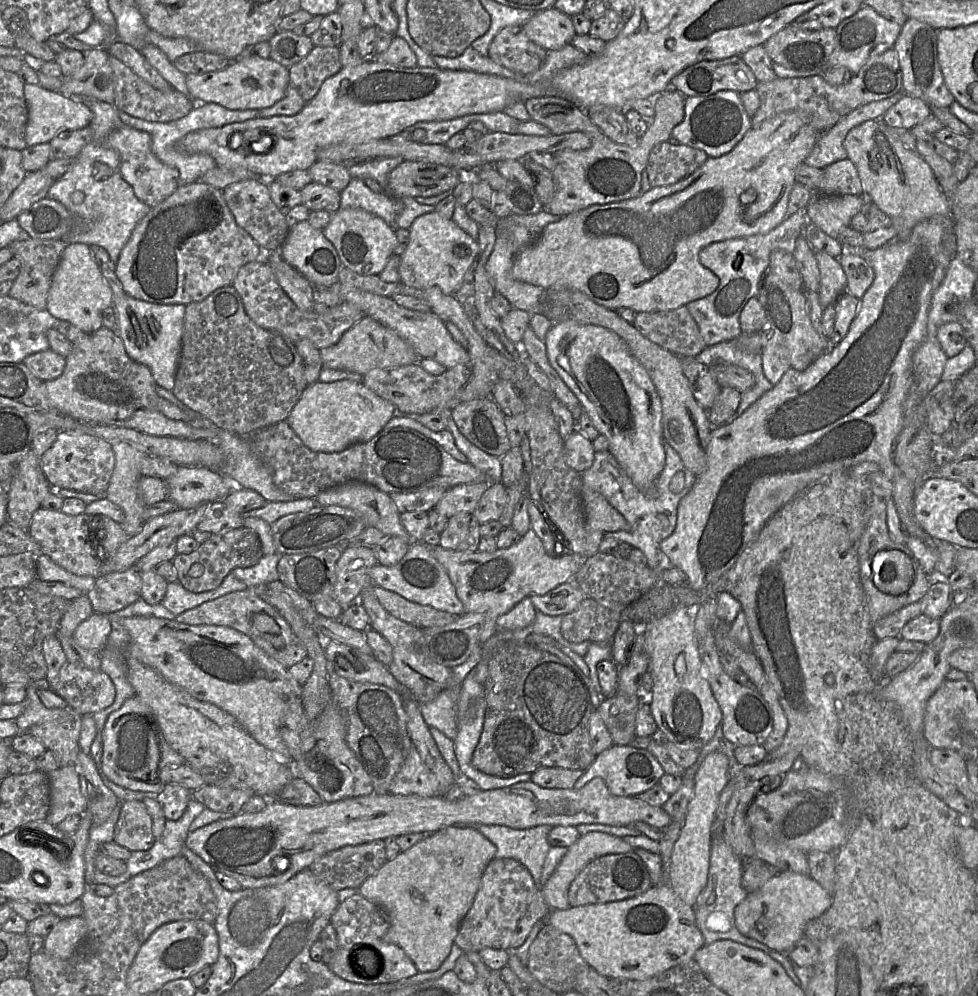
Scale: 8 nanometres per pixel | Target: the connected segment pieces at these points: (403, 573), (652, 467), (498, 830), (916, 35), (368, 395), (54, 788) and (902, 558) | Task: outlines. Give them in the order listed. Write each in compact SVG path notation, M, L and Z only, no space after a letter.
M423 541L410 544L404 557L394 566L387 567L377 563L371 569L370 575L373 584L393 591L409 601L432 606L456 616L465 613L464 605L458 598L447 571Z
M570 321L556 322L547 332L544 342L551 365L576 395L599 433L607 438L609 451L640 490L652 493L654 484L665 466L666 454L662 403L645 368L632 355L623 339L602 326Z
M456 823L452 826L459 828L474 828L489 839L497 848L495 858L512 858L521 862L538 883L542 874L544 862L550 848L548 834L553 828L550 825L539 825L526 829L514 829L502 825L484 825L473 823Z
M908 18L902 25L893 46L903 74L903 91L924 100L930 107L950 107L954 96L945 85L938 61L937 30L915 18Z
M352 380L329 383L317 381L307 385L286 421L308 448L316 452L333 453L341 452L353 444L370 440L396 414L397 410L392 403L381 398L362 383Z
M74 764L62 766L49 776L50 809L46 820L58 826L70 815L83 815L87 802L80 789L80 779Z
M900 550L877 552L871 562L872 580L882 592L899 595L913 582L914 569L910 558Z

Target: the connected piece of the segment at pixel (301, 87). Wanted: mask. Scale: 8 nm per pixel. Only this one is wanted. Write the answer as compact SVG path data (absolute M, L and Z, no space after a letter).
M314 46L302 60L288 68L290 85L308 102L318 93L322 83L341 68L337 46Z

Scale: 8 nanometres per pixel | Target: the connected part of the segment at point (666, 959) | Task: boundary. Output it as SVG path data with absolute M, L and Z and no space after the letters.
M685 779L681 787L670 795L669 799L661 806L671 818L669 825L664 829L663 837L659 841L662 883L653 885L640 895L624 900L550 910L547 923L571 936L583 960L600 975L609 979L645 980L670 968L687 963L693 959L695 952L704 946L703 935L696 926L693 907L683 902L668 884L672 851L684 824L688 804L693 795L694 779Z

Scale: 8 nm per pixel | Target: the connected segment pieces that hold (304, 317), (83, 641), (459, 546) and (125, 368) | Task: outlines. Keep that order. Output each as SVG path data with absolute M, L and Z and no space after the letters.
M262 260L243 265L231 286L242 298L247 315L258 326L284 335L293 344L307 339L319 350L336 344L347 330L366 317L359 307L345 301L322 314L300 310L278 284L270 266Z
M93 612L82 621L74 632L76 643L86 650L99 652L111 633L111 622L107 614Z
M458 513L448 519L440 534L439 545L454 551L478 551L481 539L479 528L480 523L472 513Z
M105 327L96 332L86 333L72 343L72 351L66 358L66 366L61 376L54 380L43 381L44 393L53 408L79 422L85 424L100 424L133 429L158 437L175 437L188 440L211 441L218 434L217 427L197 428L191 424L167 418L154 409L154 402L160 397L156 391L157 384L151 370L134 360L126 352L123 340L116 331Z

